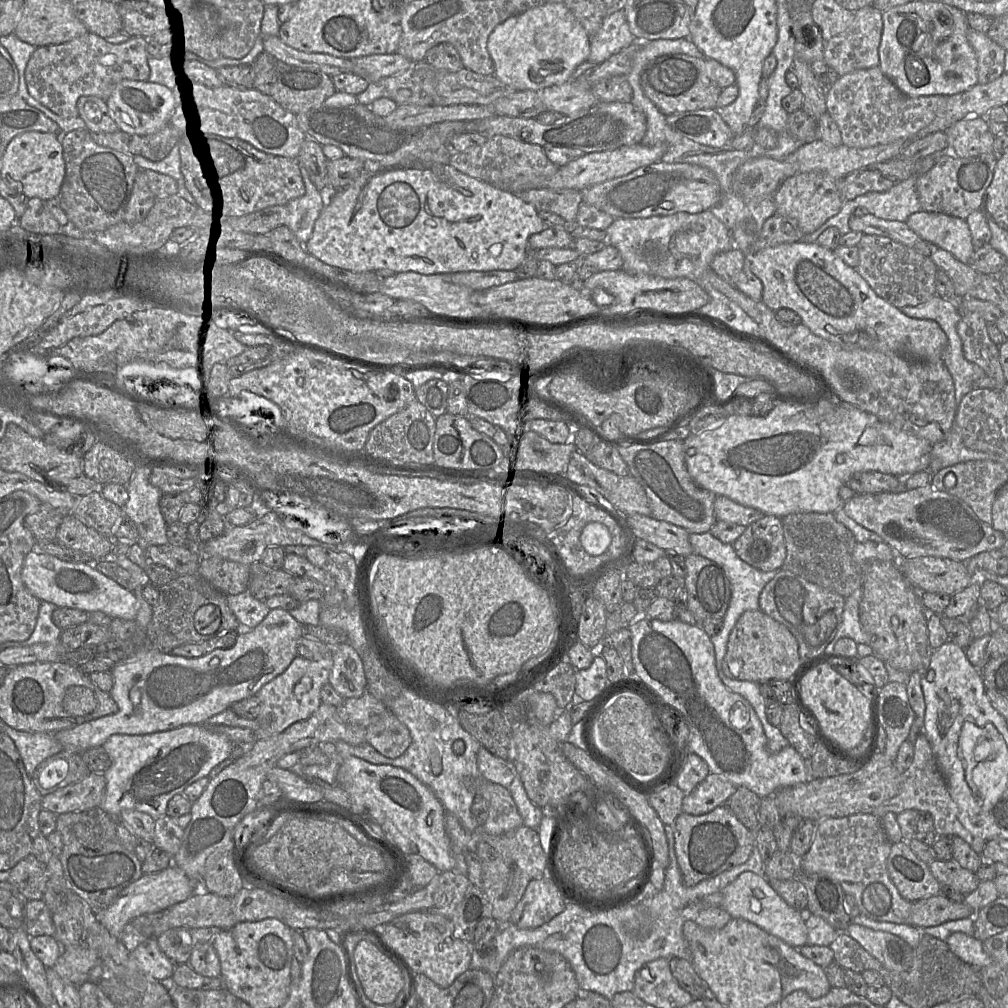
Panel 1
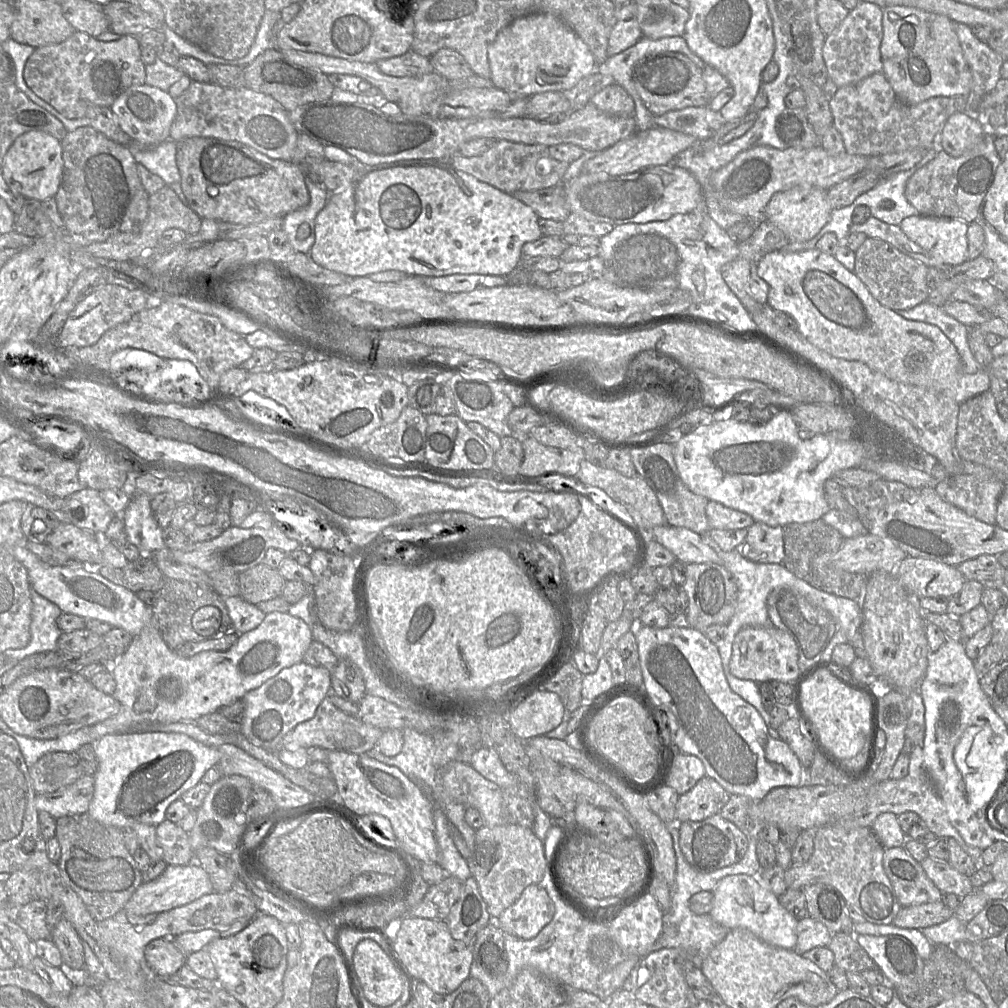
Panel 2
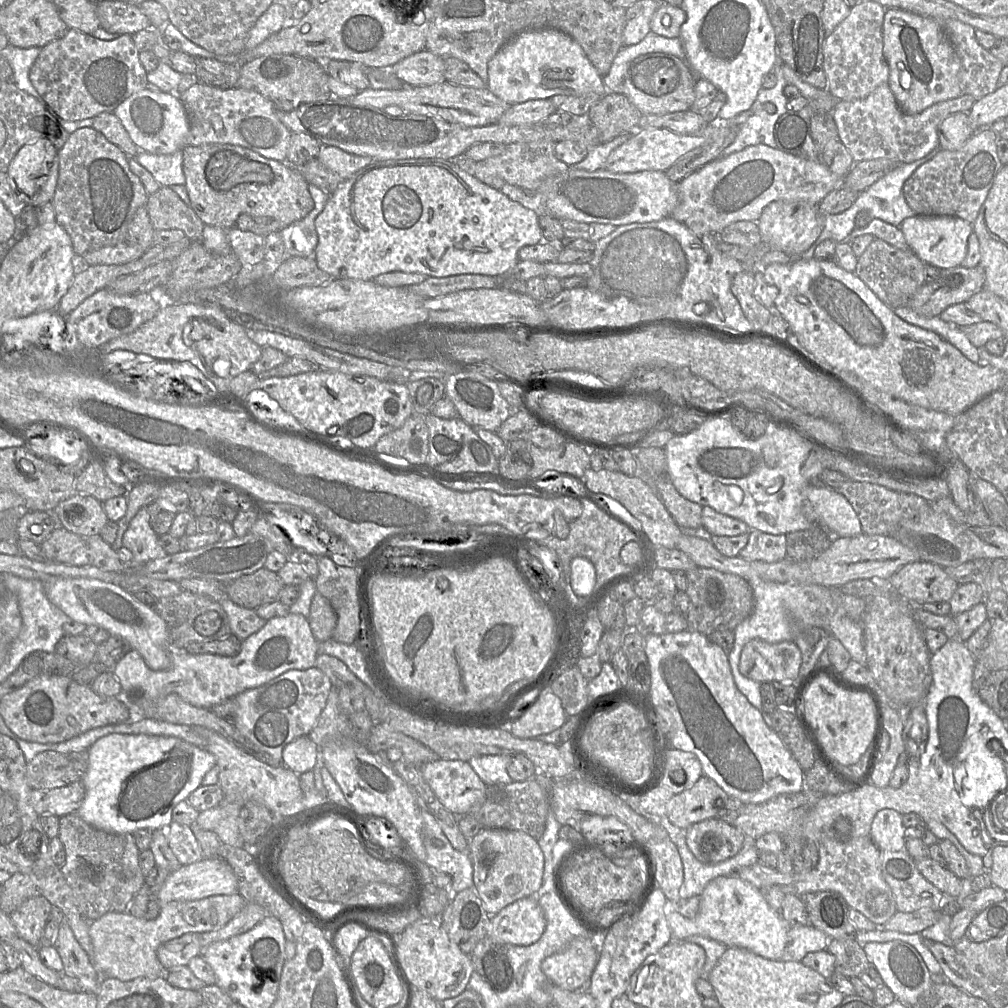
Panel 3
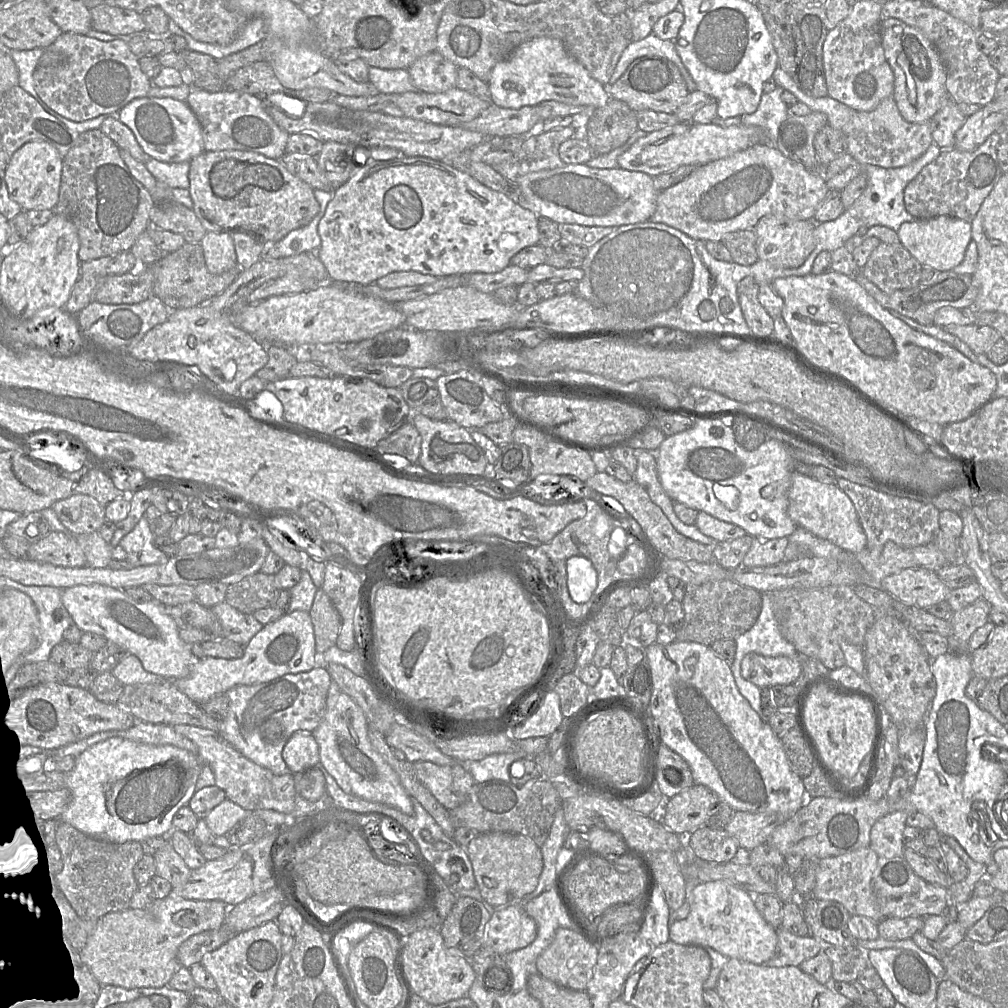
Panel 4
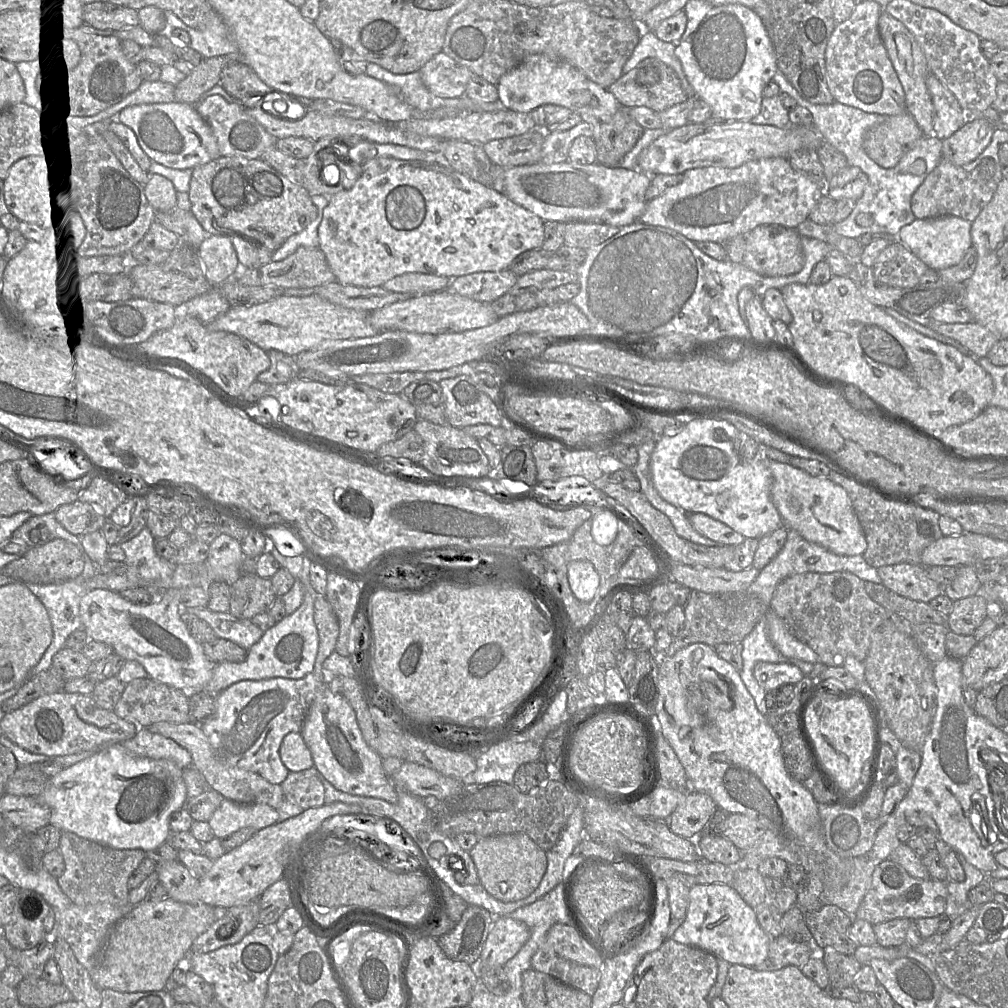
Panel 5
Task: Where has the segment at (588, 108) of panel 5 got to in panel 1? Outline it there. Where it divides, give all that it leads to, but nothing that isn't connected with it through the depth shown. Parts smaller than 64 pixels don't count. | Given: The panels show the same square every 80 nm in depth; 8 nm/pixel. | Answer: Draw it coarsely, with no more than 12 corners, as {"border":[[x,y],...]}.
{"border":[[564,4],[498,24],[494,75],[515,91],[570,81],[590,53]]}

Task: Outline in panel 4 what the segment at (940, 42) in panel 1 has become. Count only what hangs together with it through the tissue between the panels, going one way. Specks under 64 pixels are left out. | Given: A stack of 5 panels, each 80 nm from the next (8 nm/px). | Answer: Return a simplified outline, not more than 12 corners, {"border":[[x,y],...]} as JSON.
{"border":[[883,18],[893,98],[912,123],[930,122],[949,98],[932,43]]}

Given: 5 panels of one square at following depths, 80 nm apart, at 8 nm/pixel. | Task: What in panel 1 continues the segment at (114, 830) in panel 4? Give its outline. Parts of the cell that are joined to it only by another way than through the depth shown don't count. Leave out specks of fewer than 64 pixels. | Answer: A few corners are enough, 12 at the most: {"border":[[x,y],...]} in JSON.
{"border":[[201,725],[114,734],[99,807],[157,820],[234,743]]}

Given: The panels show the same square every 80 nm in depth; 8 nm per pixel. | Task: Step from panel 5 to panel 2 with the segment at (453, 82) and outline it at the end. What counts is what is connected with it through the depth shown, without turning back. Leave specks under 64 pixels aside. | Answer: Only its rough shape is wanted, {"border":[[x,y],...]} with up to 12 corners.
{"border":[[410,50],[375,63],[386,75],[420,77],[430,59]]}

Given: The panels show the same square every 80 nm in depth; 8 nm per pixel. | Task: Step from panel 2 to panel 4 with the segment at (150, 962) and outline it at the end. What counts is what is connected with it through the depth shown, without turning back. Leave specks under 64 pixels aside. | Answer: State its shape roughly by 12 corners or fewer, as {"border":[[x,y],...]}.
{"border":[[225,923],[195,934],[179,946],[178,962],[186,968],[218,949],[235,933]]}

